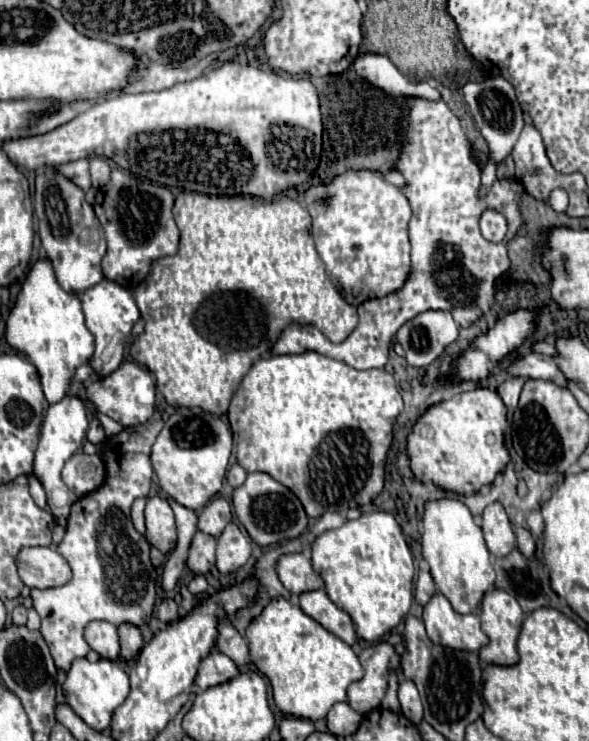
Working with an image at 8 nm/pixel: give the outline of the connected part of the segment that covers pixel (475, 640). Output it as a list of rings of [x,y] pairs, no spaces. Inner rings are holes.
[[[434,594],[430,598],[430,602],[424,606],[422,620],[430,640],[446,648],[476,652],[490,642],[482,632],[480,618],[476,614],[456,614],[442,594]]]

